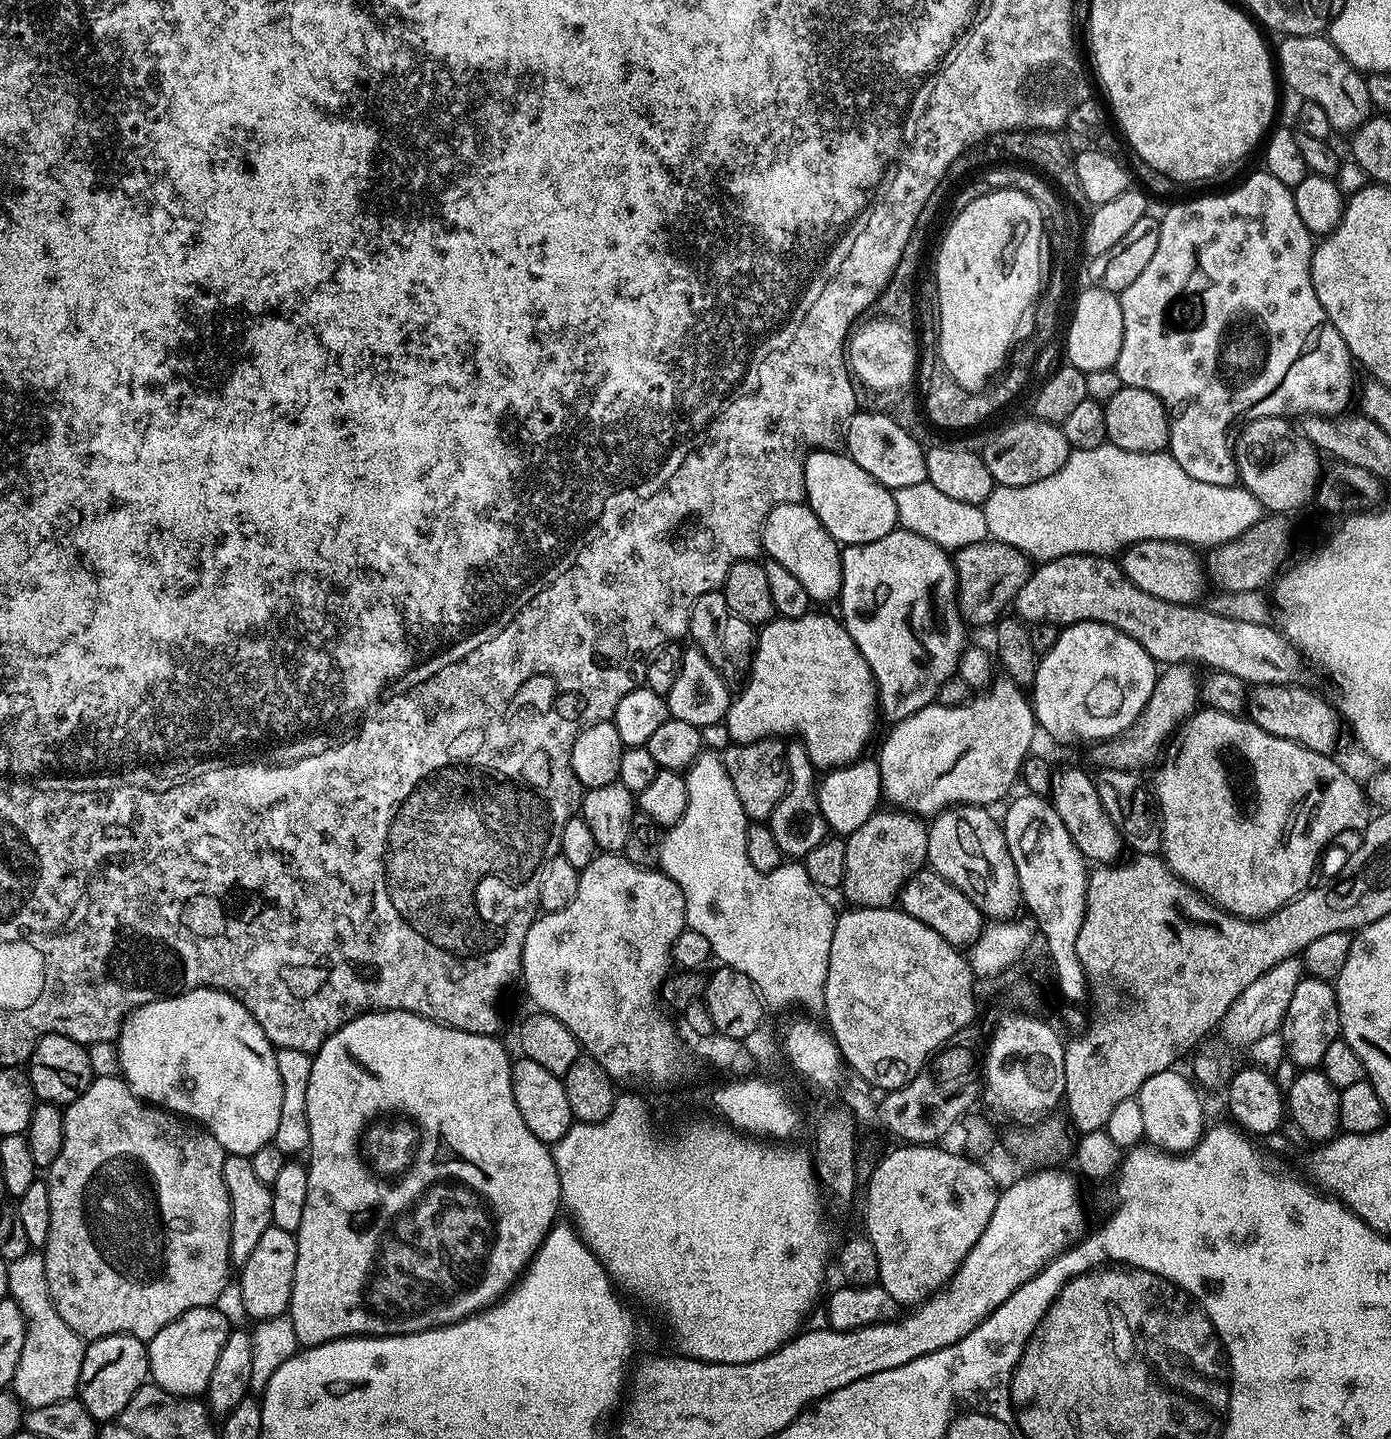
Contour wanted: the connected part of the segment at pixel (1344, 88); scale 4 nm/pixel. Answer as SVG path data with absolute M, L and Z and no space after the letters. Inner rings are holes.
M1327 35L1284 36L1278 52L1278 72L1297 92L1300 100L1313 100L1326 110L1333 133L1351 134L1361 128L1373 115L1370 90L1366 90L1366 79L1359 68L1332 45Z

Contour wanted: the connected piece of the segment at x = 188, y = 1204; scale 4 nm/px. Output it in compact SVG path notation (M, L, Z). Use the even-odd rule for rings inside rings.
M98 1076L92 1085L73 1104L63 1109L64 1141L62 1154L46 1170L46 1183L50 1194L50 1234L44 1244L45 1276L49 1298L58 1314L70 1329L85 1341L126 1334L145 1342L152 1340L162 1326L170 1326L183 1312L191 1308L211 1308L228 1284L228 1271L234 1268L230 1250L230 1194L222 1174L225 1150L207 1128L201 1128L185 1117L177 1116L166 1108L149 1104L132 1093L127 1080L120 1076Z

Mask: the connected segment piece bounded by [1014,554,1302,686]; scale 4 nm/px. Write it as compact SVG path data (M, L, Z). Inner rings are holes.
M1066 554L1057 560L1041 563L1033 571L1032 576L1018 590L1014 601L1015 615L1025 622L1043 622L1057 626L1094 622L1095 624L1109 624L1122 634L1134 638L1146 654L1160 666L1169 664L1187 664L1197 662L1209 664L1209 669L1226 674L1234 674L1234 678L1242 678L1249 686L1261 684L1296 684L1300 676L1300 658L1302 652L1283 631L1267 624L1242 622L1234 618L1222 618L1222 614L1214 614L1206 606L1196 604L1175 604L1166 602L1162 598L1154 598L1146 594L1146 590L1138 590L1130 578L1126 578L1123 567L1116 564L1115 559L1104 554L1084 556L1081 554Z

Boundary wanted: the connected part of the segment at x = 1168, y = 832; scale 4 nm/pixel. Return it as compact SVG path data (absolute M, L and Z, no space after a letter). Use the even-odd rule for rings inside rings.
M1207 706L1201 707L1199 710L1193 712L1192 715L1184 721L1182 725L1182 731L1178 736L1178 741L1179 740L1180 749L1178 749L1177 752L1173 754L1172 760L1166 761L1167 759L1165 759L1163 763L1159 765L1159 768L1161 768L1160 773L1158 773L1156 776L1156 792L1154 788L1154 800L1158 805L1158 819L1160 822L1162 858L1165 860L1165 862L1168 863L1169 870L1174 873L1179 880L1184 880L1187 884L1189 884L1189 886L1196 889L1196 891L1201 892L1201 894L1204 896L1207 896L1213 904L1220 905L1224 911L1232 913L1233 916L1240 916L1243 920L1261 920L1264 916L1268 916L1272 912L1277 912L1280 907L1282 907L1282 905L1289 904L1291 900L1296 899L1296 897L1299 896L1301 892L1305 891L1305 889L1307 889L1309 885L1313 883L1312 871L1315 870L1316 863L1318 863L1320 860L1320 851L1322 851L1323 848L1326 847L1327 844L1335 838L1335 836L1340 836L1343 834L1343 832L1357 831L1356 833L1359 833L1368 826L1368 821L1370 819L1370 811L1368 812L1368 808L1370 809L1370 801L1366 795L1365 789L1362 787L1361 781L1359 784L1359 782L1356 781L1355 778L1352 777L1351 774L1348 773L1347 770L1344 769L1338 761L1332 760L1336 758L1333 758L1331 755L1325 754L1323 752L1315 752L1306 746L1290 742L1286 738L1278 738L1274 734L1270 734L1266 730L1262 730L1252 720L1245 718L1243 715L1231 716L1230 714L1219 712L1218 710L1214 710L1213 708L1209 708Z

